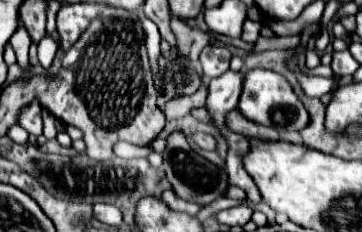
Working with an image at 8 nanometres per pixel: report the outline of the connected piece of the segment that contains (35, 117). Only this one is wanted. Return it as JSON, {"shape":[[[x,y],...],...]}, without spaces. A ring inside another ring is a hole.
{"shape":[[[33,99],[29,105],[25,105],[25,107],[19,111],[17,119],[19,119],[19,125],[21,125],[21,127],[25,127],[31,135],[37,137],[39,127],[43,127],[43,123],[41,123],[41,105],[39,105],[39,101]]]}

